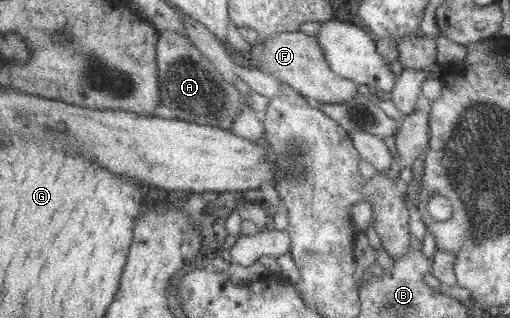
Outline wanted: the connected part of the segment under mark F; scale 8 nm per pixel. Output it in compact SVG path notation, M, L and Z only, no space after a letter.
M300 31L292 33L277 33L269 37L265 43L254 44L251 53L245 53L243 60L250 59L251 67L268 73L280 83L288 85L305 99L320 103L343 103L349 101L351 97L362 91L359 85L349 81L344 77L339 77L333 73L327 62L321 48L317 46L315 37L308 37Z

